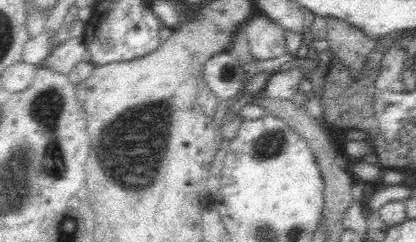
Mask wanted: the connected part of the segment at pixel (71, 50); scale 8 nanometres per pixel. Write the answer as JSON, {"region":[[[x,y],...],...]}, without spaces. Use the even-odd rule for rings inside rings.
{"region":[[[84,37],[71,38],[66,41],[60,40],[55,51],[50,53],[41,67],[68,74],[78,63],[83,62],[82,58],[86,53],[87,47]]]}

